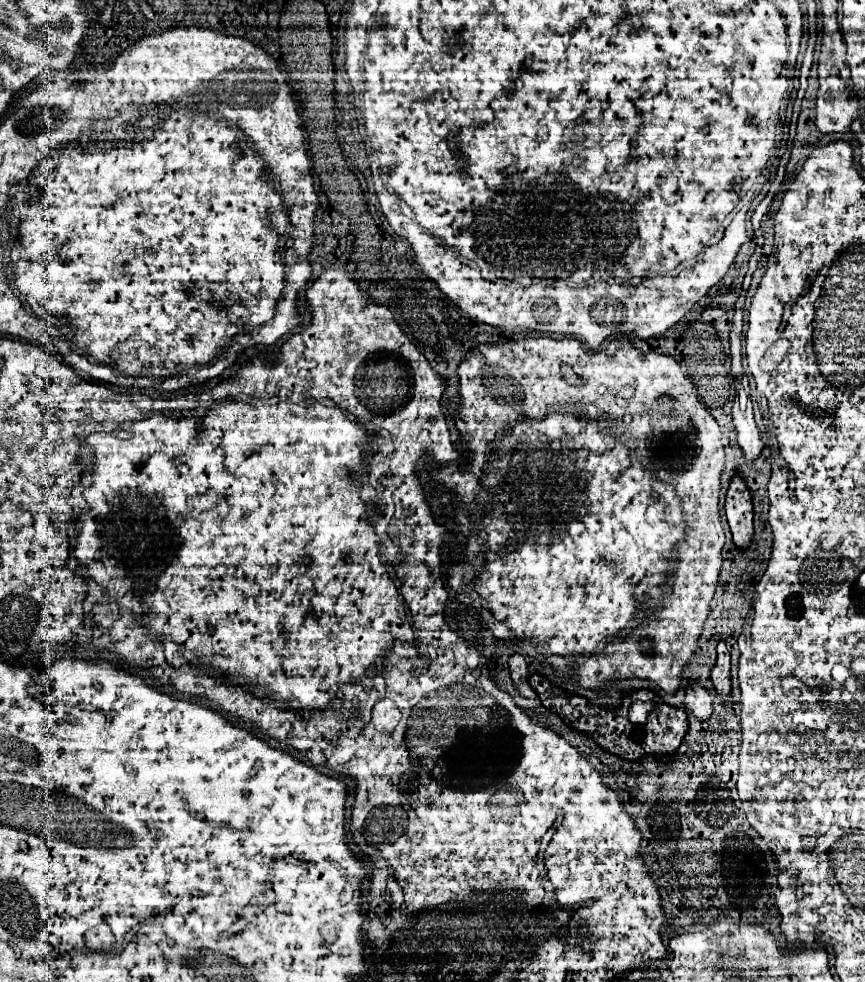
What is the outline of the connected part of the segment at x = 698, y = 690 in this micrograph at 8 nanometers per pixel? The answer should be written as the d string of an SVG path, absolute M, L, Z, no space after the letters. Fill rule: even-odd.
M692 682L692 686L686 690L686 702L684 708L694 714L700 722L708 720L712 714L712 698L710 692L704 690L698 682Z

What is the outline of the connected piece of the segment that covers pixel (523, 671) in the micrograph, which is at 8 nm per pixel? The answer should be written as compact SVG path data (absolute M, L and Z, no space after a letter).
M514 654L508 664L510 664L510 674L512 674L512 680L514 680L514 686L520 688L522 684L526 684L528 682L528 666L526 666L526 660L520 654Z

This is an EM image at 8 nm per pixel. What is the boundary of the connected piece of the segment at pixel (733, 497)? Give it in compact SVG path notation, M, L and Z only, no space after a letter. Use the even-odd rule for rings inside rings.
M736 474L730 482L726 496L726 518L732 532L732 540L738 550L746 550L752 542L752 500L746 482Z

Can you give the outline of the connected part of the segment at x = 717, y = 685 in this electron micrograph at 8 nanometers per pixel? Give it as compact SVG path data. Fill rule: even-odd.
M724 642L718 644L718 660L716 660L716 666L712 668L710 680L714 684L714 690L720 694L720 698L724 702L730 702L730 692L732 692L732 686L730 686L730 652L728 652Z

